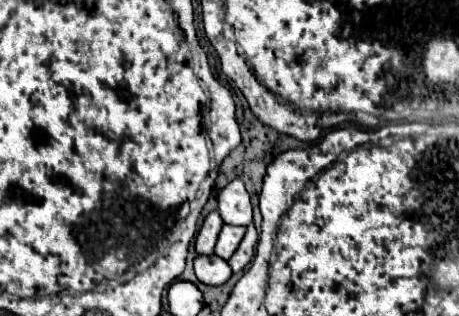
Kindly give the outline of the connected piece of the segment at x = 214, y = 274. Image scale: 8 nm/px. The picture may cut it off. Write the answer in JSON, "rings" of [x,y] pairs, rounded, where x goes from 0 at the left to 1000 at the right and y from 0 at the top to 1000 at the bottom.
{"rings":[[[471,804],[427,810],[423,816],[423,861],[436,892],[458,899],[458,905],[479,905],[505,873],[505,848],[497,842],[497,829],[475,816]]]}

